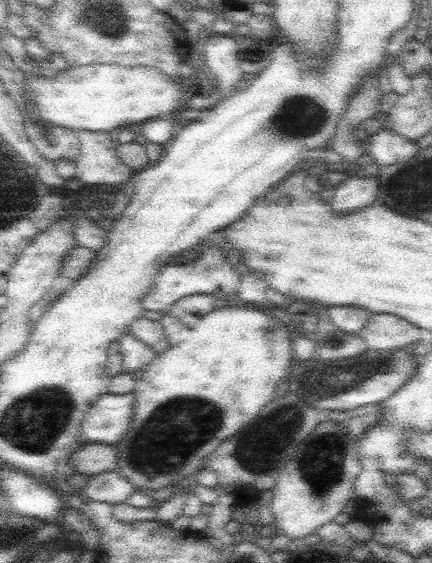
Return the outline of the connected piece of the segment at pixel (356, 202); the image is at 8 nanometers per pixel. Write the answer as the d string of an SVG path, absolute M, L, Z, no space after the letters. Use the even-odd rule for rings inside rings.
M350 177L328 193L328 205L332 213L354 213L358 209L370 207L376 199L376 179L370 177Z

